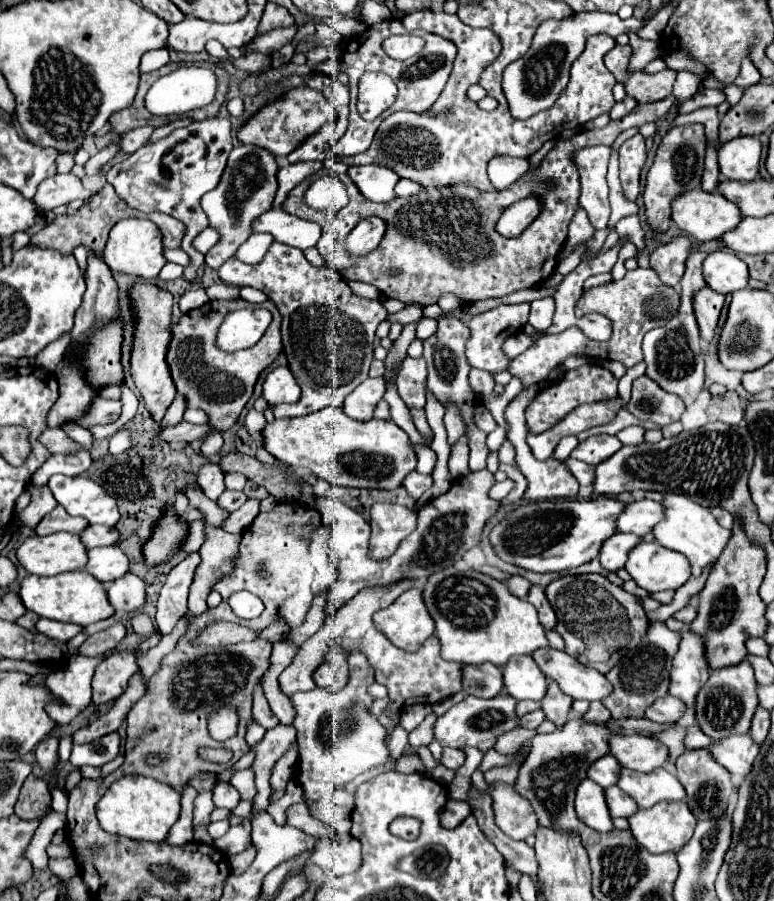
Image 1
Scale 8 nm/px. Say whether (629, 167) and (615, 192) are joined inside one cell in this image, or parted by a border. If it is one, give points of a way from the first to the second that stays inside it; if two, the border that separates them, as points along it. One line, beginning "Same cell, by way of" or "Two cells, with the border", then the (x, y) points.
Two cells, with the border (617, 151), (619, 156), (619, 179), (623, 195), (626, 197), (626, 200), (635, 201)

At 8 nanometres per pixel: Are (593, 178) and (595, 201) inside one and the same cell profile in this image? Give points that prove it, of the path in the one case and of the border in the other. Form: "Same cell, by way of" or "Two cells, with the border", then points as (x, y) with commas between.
Same cell, by way of (592, 190)

